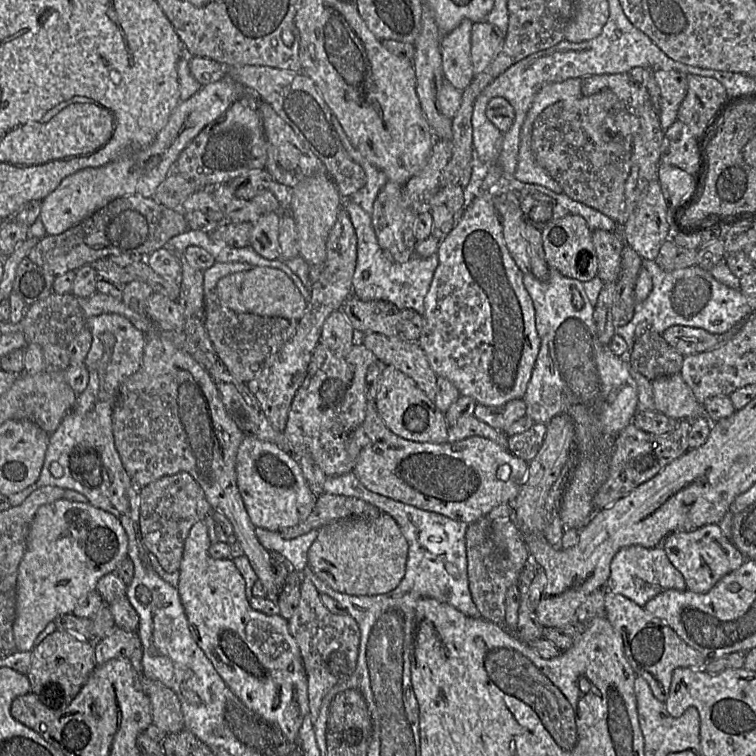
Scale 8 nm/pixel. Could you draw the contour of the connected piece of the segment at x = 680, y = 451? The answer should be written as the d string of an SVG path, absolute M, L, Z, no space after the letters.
M679 420L675 430L657 436L640 430L632 422L629 423L615 440L607 479L594 497L594 512L607 508L627 496L636 487L657 475L669 463L688 452L690 427L688 420Z

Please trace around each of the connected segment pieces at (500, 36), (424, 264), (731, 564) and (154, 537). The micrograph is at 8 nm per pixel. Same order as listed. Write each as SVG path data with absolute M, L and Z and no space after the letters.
M488 21L473 23L471 28L471 62L474 74L481 73L501 52L505 34Z
M344 199L343 209L347 211L357 237L357 261L352 279L352 296L363 301L388 301L400 311L412 309L423 315L425 297L438 266L437 253L428 258L421 258L415 254L407 262L397 263L381 249L372 226L371 215L348 199Z
M717 524L671 533L664 538L661 546L670 562L683 575L688 590L700 594L710 591L724 576L740 568L746 561L746 557L726 538Z
M179 472L139 487L139 499L138 541L157 558L164 571L178 571L191 527L205 521L212 511L202 488L189 473Z

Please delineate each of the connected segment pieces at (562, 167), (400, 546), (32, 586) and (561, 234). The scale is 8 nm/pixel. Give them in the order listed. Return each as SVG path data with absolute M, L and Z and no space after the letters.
M608 88L575 100L559 101L537 117L531 141L537 163L561 186L564 194L620 224L624 223L624 188L631 159L629 145L612 134L615 116L622 111L631 109Z
M382 513L373 520L347 519L336 521L318 529L317 538L308 550L308 566L317 578L333 590L351 596L375 596L395 589L403 579L408 556L408 543L397 522Z
M61 498L40 506L31 523L26 550L18 567L16 614L12 626L17 651L32 651L35 639L49 622L61 614L72 613L83 596L96 590L98 580L128 557L127 545L127 535L118 518L89 502Z
M567 214L549 224L541 233L545 259L550 269L581 282L588 282L597 276L598 260L592 240L593 232L583 217Z

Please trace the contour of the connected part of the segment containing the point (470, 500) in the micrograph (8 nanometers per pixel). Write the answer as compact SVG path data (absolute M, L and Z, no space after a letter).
M377 361L366 373L367 407L364 421L351 434L347 451L355 465L352 473L371 492L412 505L421 510L435 512L454 521L472 524L485 518L494 508L512 504L528 473L528 462L512 455L507 449L483 437L470 437L458 442L429 443L406 440L391 432L376 407L381 373L385 364Z

